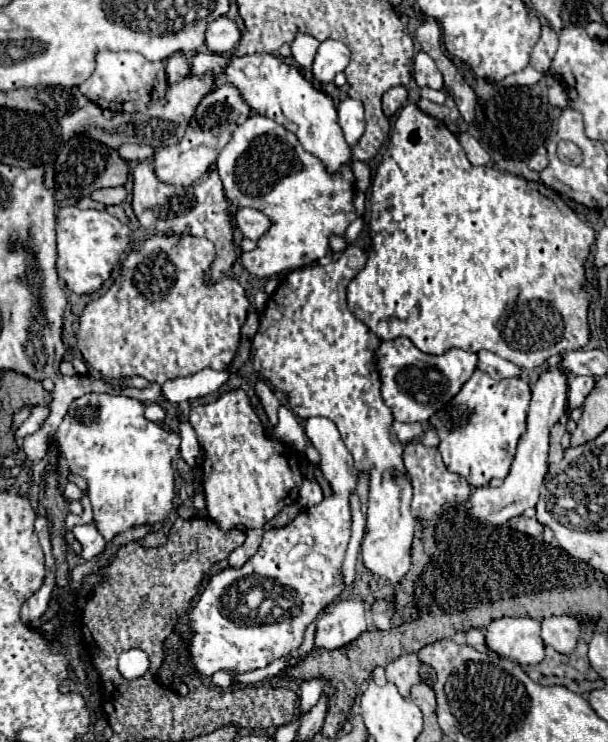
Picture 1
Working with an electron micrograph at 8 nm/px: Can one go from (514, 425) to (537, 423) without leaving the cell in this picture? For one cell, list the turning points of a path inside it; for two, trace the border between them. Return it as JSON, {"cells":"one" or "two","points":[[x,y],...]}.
{"cells":"two","points":[[503,481],[509,474],[516,455],[518,442],[520,442],[520,438],[524,435],[525,427],[527,426],[532,384]]}

